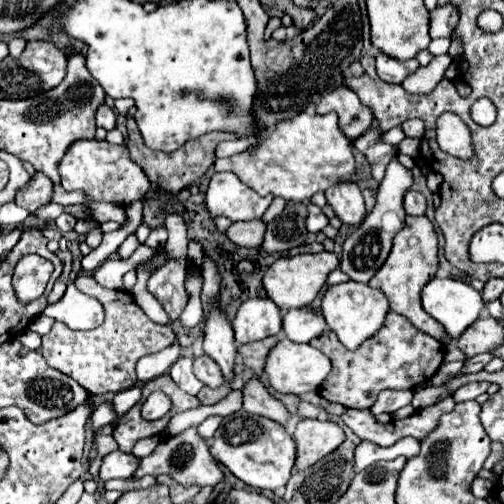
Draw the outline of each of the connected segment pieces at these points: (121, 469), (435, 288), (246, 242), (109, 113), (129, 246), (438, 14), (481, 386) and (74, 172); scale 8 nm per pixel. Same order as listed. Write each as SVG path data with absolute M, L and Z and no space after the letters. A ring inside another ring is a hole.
M115 450L103 458L99 478L101 480L127 479L133 477L139 466L139 458L133 454L125 454L121 450Z
M433 278L421 292L423 308L445 330L449 342L457 340L483 312L481 294L461 280Z
M251 220L251 222L233 222L225 236L243 248L261 248L265 234L265 224L261 220Z
M107 104L99 106L99 110L97 110L97 126L105 128L105 130L115 128L115 112Z
M129 234L129 236L125 238L125 242L121 244L121 248L119 248L119 258L129 258L129 256L137 250L137 246L139 246L137 236L135 236L135 234Z
M439 6L431 12L431 38L449 38L459 20L459 12L455 6Z
M471 382L471 384L465 384L461 386L453 398L455 402L463 402L463 400L475 400L479 394L485 394L489 388L489 382Z
M79 140L73 144L65 158L61 160L59 166L61 172L61 186L71 192L71 190L83 190L87 200L93 202L111 202L117 206L129 206L131 202L143 200L145 194L149 192L151 184L141 166L137 166L131 156L127 146L115 146L109 144L107 140Z

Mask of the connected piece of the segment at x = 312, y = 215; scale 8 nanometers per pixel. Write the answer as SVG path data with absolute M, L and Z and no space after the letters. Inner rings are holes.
M309 202L309 228L307 228L307 230L309 230L309 232L321 232L327 224L329 224L329 220L327 220L327 216L321 212L321 208Z

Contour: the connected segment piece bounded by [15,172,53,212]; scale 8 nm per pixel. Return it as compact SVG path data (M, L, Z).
M37 172L31 178L31 184L17 194L15 202L19 206L23 206L25 210L35 212L39 206L43 206L45 202L51 200L51 194L53 194L53 182L47 176L43 176L43 174Z

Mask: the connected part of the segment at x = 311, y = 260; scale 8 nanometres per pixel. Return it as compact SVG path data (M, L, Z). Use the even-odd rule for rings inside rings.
M319 252L319 254L297 254L293 258L279 258L263 276L263 286L269 294L269 298L281 308L301 308L309 306L315 296L321 292L321 288L327 282L327 276L339 266L339 258L335 252Z

